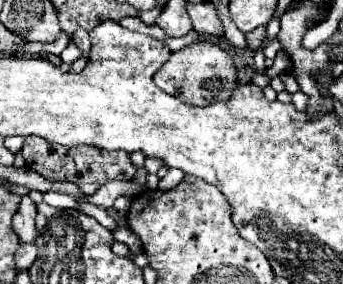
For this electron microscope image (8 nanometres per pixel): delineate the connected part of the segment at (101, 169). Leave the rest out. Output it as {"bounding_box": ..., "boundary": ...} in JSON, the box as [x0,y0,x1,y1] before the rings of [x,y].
{"bounding_box":[21,137,135,195],"boundary":[[[27,137],[25,145],[21,149],[21,155],[27,163],[27,169],[43,175],[49,181],[71,181],[75,183],[85,195],[93,195],[101,185],[107,181],[119,179],[129,181],[135,175],[135,167],[129,161],[129,153],[125,151],[101,151],[97,147],[61,147],[53,145],[41,137]]]}

